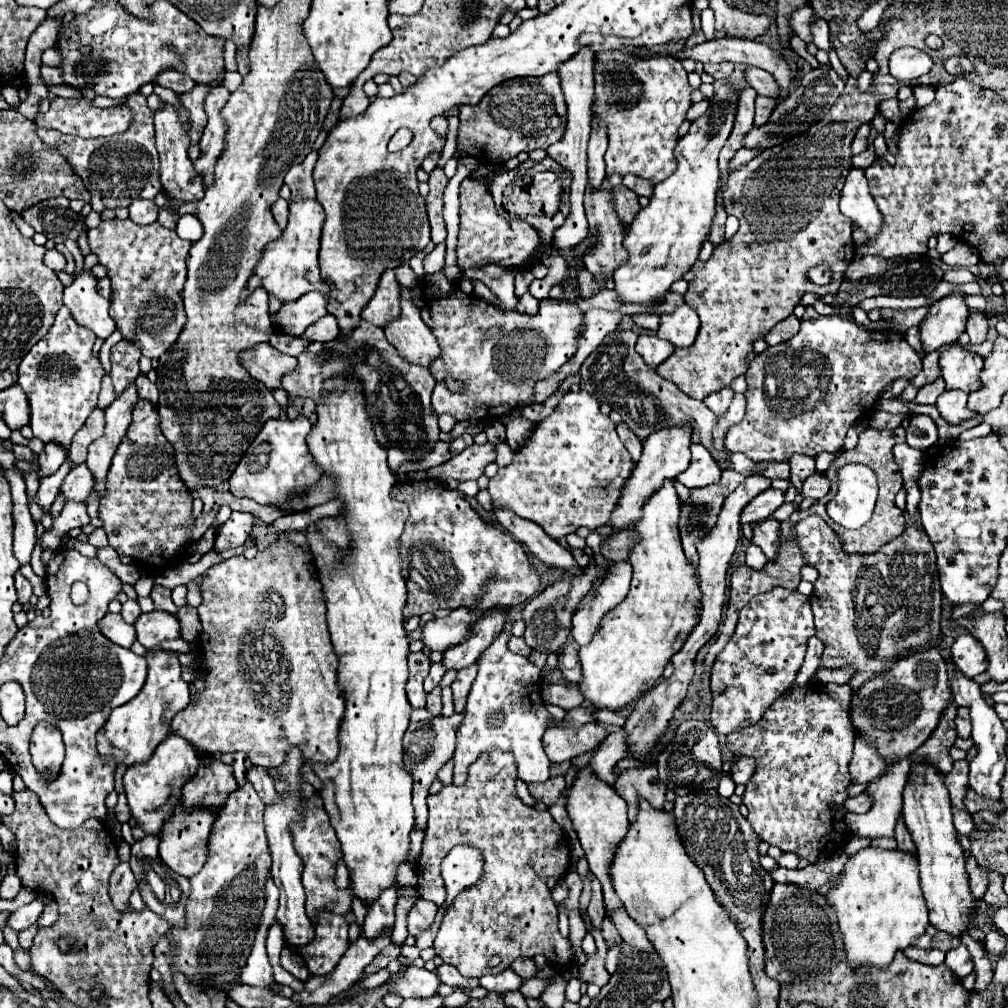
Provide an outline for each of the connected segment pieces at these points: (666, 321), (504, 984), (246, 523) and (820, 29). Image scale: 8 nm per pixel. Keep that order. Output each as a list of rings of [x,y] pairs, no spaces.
[[[683,304],[673,314],[663,314],[657,336],[675,344],[675,348],[691,346],[699,332],[699,316],[693,308]]]
[[[509,968],[503,970],[501,974],[487,974],[487,976],[479,978],[479,984],[487,992],[499,992],[499,994],[505,994],[505,992],[511,992],[511,990],[519,990],[521,982],[523,980]]]
[[[233,512],[231,518],[221,526],[217,538],[215,538],[215,550],[225,552],[233,550],[249,538],[249,532],[253,528],[253,516],[245,512]]]
[[[813,20],[809,26],[811,26],[815,46],[829,52],[831,44],[829,44],[829,24],[827,24],[827,20]]]

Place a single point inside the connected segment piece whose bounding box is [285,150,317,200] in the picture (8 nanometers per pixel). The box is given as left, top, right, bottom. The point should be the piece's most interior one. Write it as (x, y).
(299, 179)

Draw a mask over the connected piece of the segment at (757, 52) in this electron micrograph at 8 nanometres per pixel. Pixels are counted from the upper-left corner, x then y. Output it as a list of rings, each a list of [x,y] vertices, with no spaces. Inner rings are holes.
[[[711,40],[697,44],[691,50],[681,50],[675,54],[675,58],[691,58],[697,62],[735,62],[735,64],[751,64],[757,68],[767,70],[779,84],[781,92],[779,98],[789,96],[789,84],[791,84],[791,68],[787,60],[769,48],[767,44],[755,42],[755,40]]]

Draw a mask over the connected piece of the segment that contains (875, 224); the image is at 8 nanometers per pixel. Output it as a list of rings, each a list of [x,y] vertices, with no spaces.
[[[851,168],[843,192],[841,192],[841,212],[851,218],[851,222],[861,228],[867,236],[865,244],[873,244],[873,240],[877,240],[879,232],[881,232],[881,212],[869,192],[867,186],[867,178],[863,174],[863,170]]]

